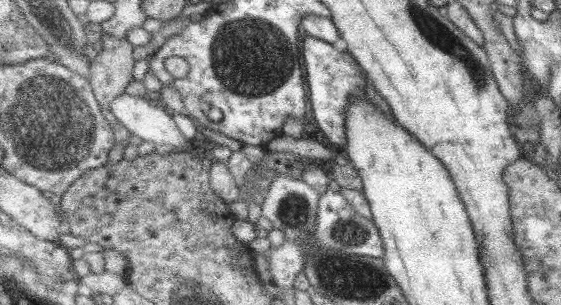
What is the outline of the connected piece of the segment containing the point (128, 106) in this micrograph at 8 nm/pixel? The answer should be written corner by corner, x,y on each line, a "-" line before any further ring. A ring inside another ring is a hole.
127,93
117,97
110,105
113,114
132,132
137,141
144,140
154,145
171,145
177,152
191,151
190,141
187,141
187,137
179,131
175,119
163,107
156,107
143,97
127,95

